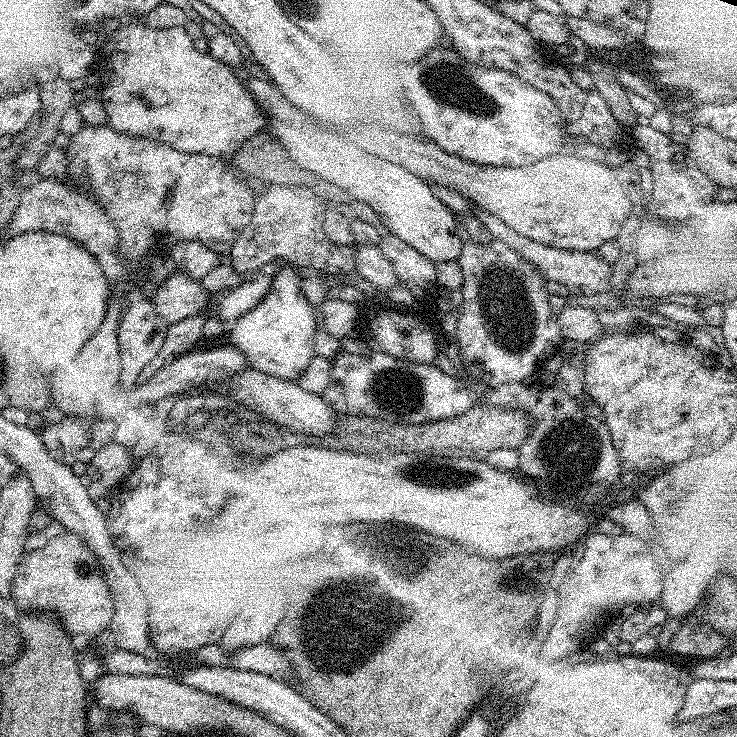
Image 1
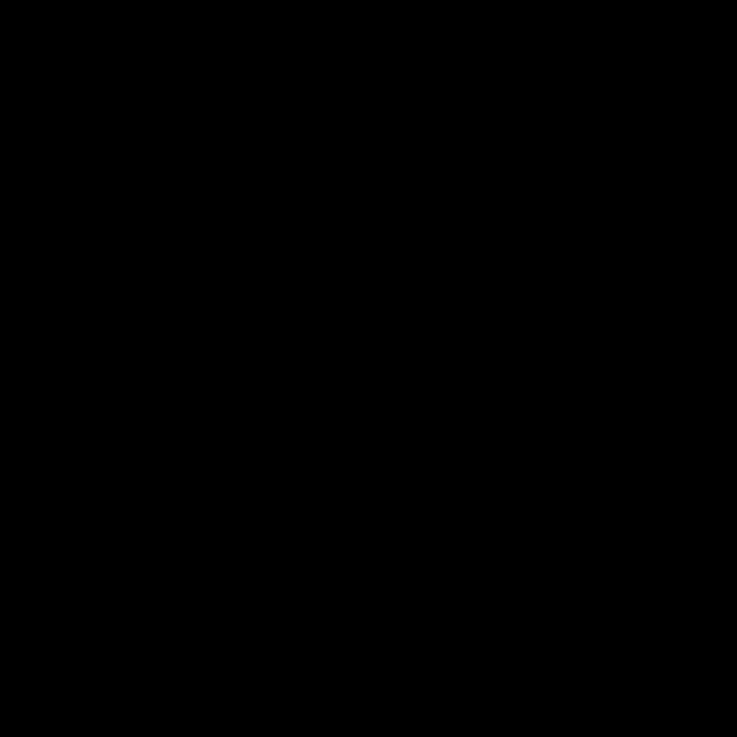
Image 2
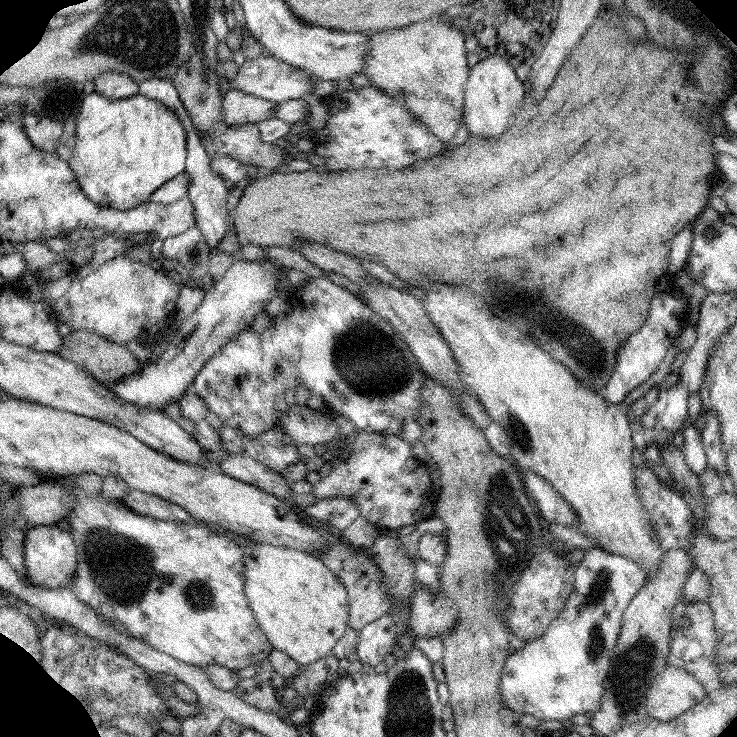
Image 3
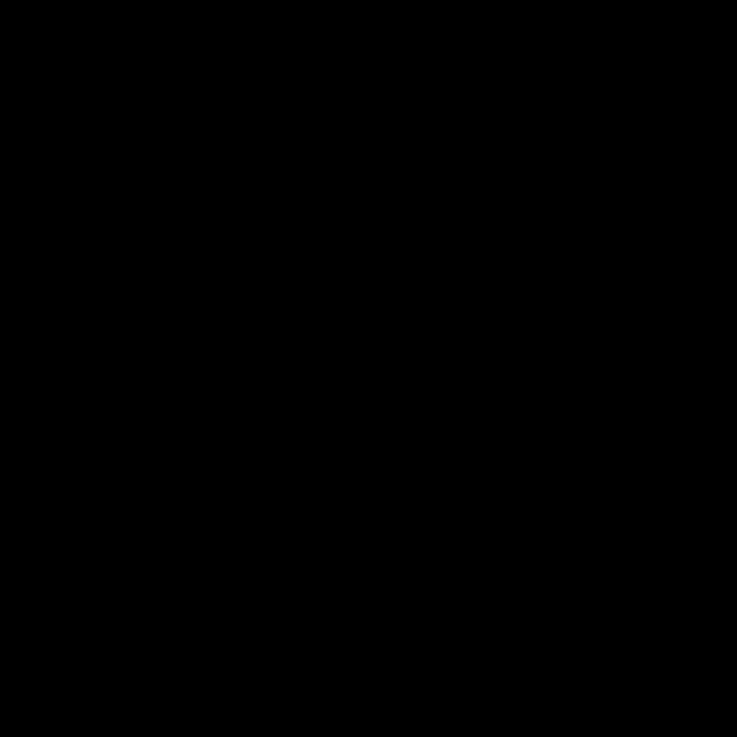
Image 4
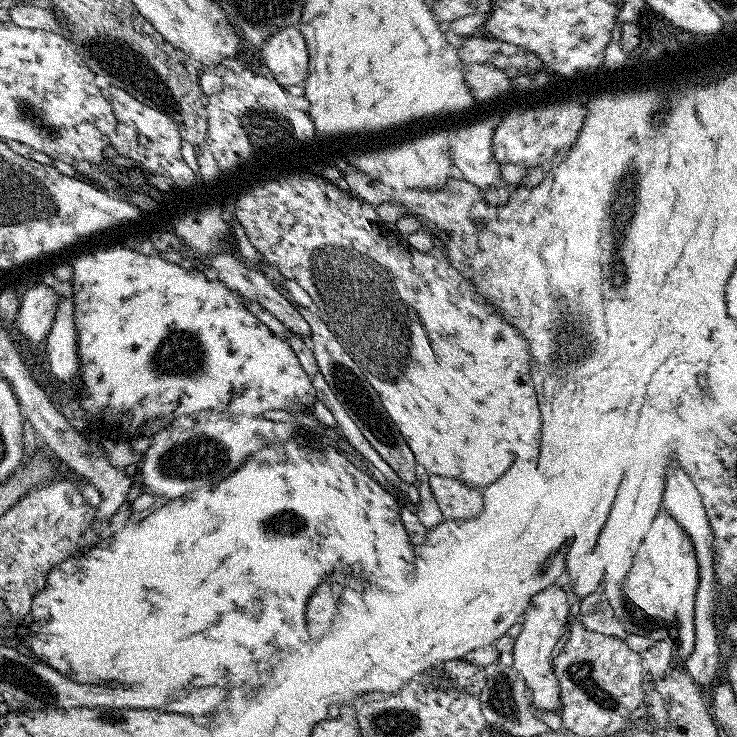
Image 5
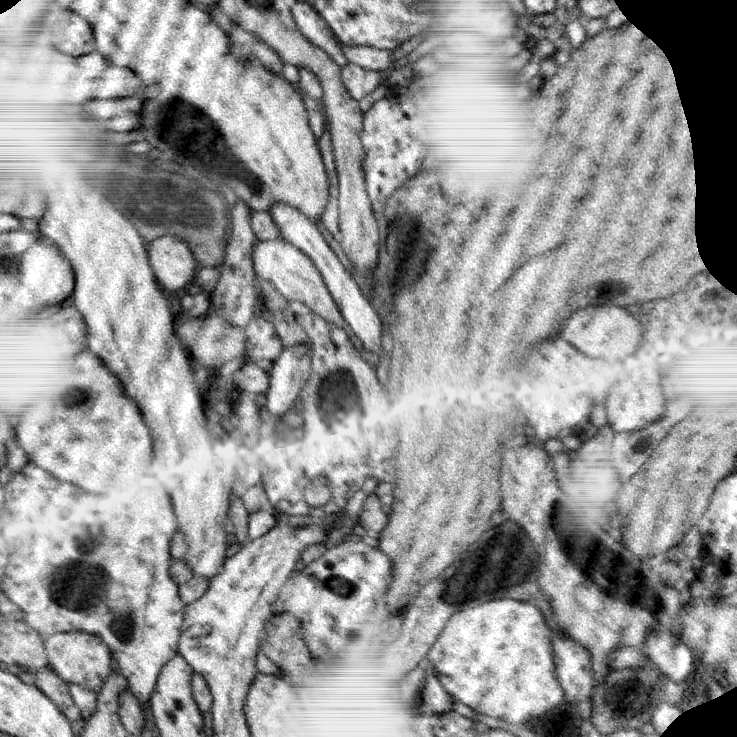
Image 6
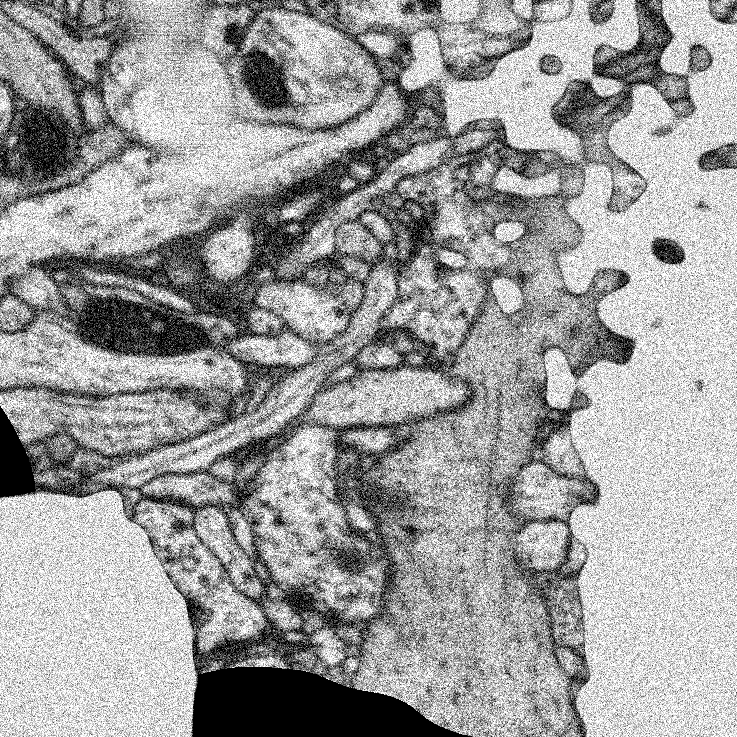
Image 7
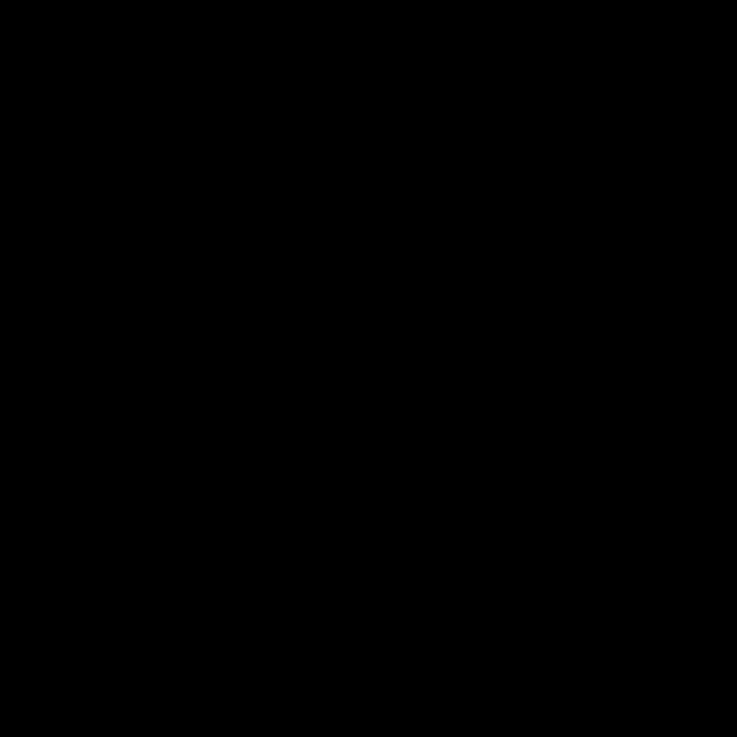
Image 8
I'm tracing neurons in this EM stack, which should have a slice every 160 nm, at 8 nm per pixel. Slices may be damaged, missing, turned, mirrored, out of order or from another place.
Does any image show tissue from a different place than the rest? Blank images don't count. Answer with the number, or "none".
5

